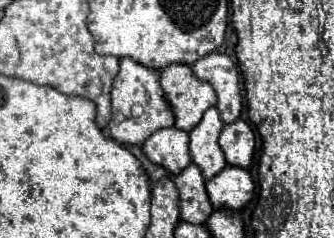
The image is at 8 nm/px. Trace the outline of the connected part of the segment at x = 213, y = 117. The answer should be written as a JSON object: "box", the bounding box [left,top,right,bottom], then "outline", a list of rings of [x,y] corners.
{"box":[189,108,227,180],"outline":[[[209,108],[203,114],[201,122],[189,132],[191,158],[201,168],[205,180],[213,178],[215,174],[219,174],[227,166],[225,154],[219,146],[221,130],[223,130],[223,122],[219,118],[219,110]]]}

